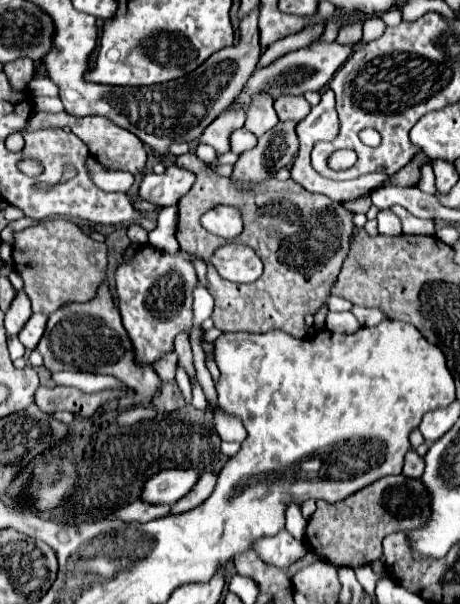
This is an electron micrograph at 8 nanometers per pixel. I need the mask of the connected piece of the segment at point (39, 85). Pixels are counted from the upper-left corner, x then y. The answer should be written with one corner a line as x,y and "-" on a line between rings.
40,75
40,77
32,79
32,81
30,81
30,91
32,91
32,95
58,97
58,87
56,87
46,75

